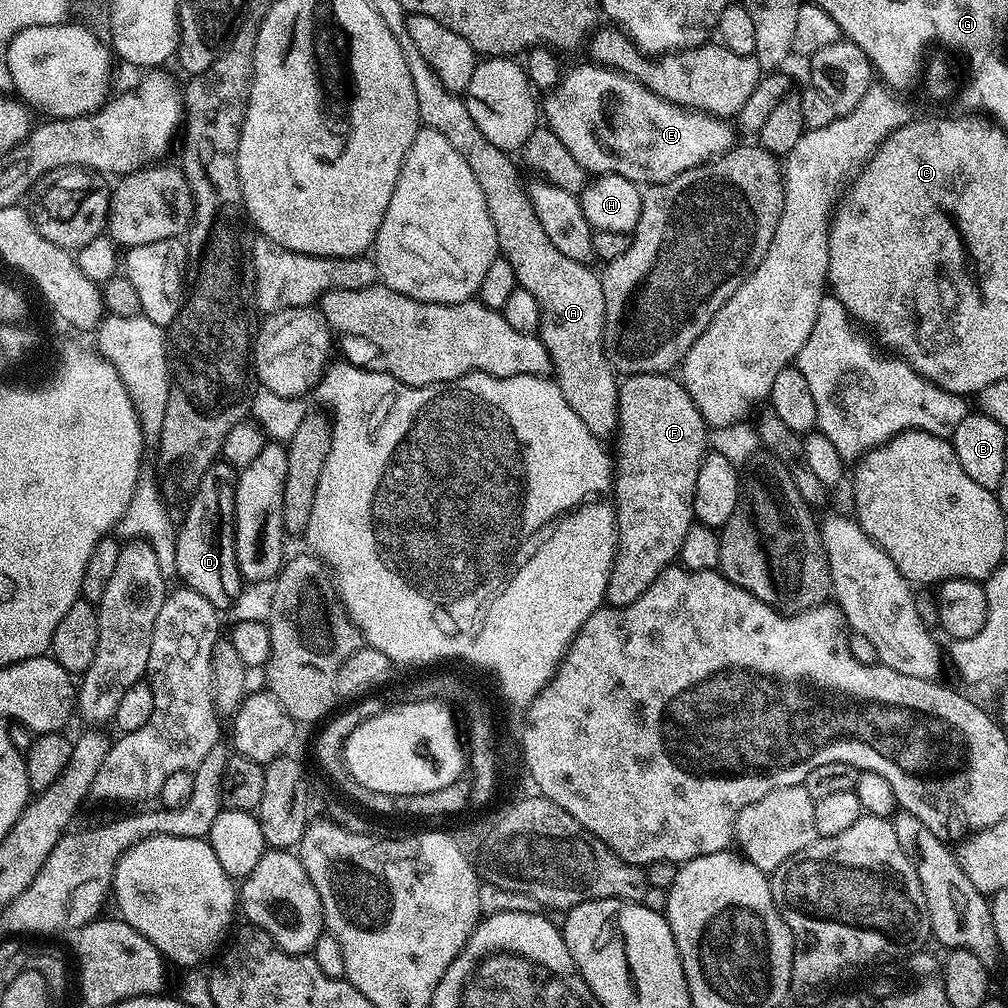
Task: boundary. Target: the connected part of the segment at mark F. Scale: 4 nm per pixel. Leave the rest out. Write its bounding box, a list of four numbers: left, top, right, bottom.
[607,372,710,608]

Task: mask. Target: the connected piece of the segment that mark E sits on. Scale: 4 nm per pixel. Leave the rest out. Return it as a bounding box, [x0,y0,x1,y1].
[542,62,738,186]

